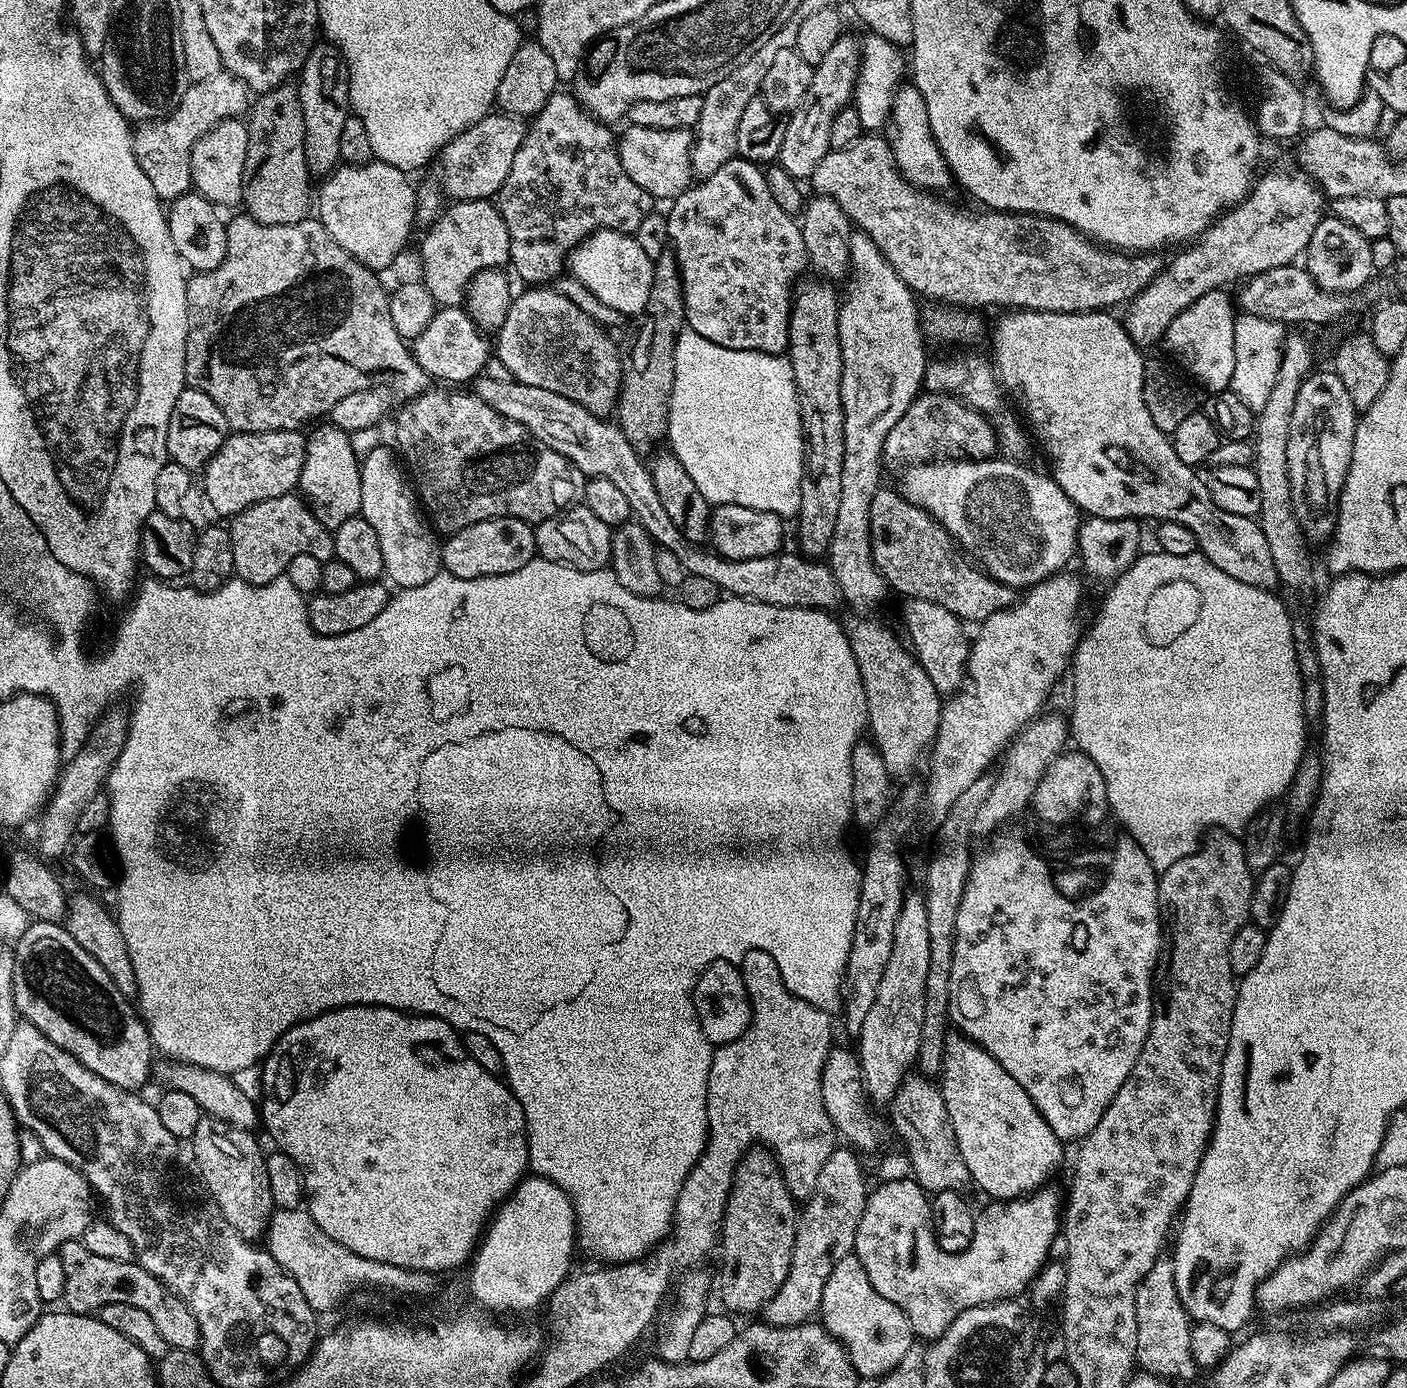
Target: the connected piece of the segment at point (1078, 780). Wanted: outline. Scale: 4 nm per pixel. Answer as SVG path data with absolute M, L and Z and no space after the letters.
M1079 750L1061 751L1048 764L1036 787L1034 797L1035 815L1049 817L1060 825L1062 818L1078 818L1081 825L1087 826L1091 820L1100 820L1110 812L1108 787L1102 778L1102 770L1093 760Z

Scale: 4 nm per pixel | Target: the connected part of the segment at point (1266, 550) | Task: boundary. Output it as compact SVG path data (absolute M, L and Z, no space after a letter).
M1012 310L996 324L996 360L995 367L998 369L999 379L1003 387L1012 391L1012 396L1018 403L1024 407L1024 412L1028 415L1028 420L1032 423L1032 428L1036 431L1036 436L1044 440L1044 448L1048 451L1048 456L1052 459L1052 469L1050 475L1060 489L1072 499L1072 503L1080 509L1081 513L1089 517L1100 517L1102 519L1126 519L1128 517L1143 518L1149 512L1156 522L1174 520L1182 523L1193 532L1197 540L1197 549L1205 556L1218 570L1230 574L1230 578L1238 578L1238 582L1246 582L1250 586L1259 588L1275 589L1278 584L1276 576L1276 567L1270 554L1270 546L1266 546L1266 538L1260 534L1259 523L1251 516L1242 514L1230 514L1222 510L1210 498L1210 490L1207 483L1202 479L1195 467L1190 464L1184 464L1178 454L1174 454L1174 446L1171 439L1154 424L1150 416L1146 402L1143 401L1143 378L1145 357L1140 357L1141 349L1136 343L1128 337L1128 331L1124 329L1123 323L1116 320L1111 311L1101 310L1099 312L1071 312L1062 314L1061 312L1030 312L1027 310Z

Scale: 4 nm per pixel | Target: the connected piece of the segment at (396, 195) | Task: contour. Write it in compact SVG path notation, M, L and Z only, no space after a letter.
M373 159L370 164L344 164L337 167L335 170L328 173L324 184L321 188L318 188L318 196L320 192L320 213L318 213L318 219L323 224L324 229L330 234L330 238L334 238L334 242L338 242L338 246L342 246L342 250L346 250L353 258L358 262L362 262L368 268L373 270L381 270L380 268L388 268L396 260L396 255L403 250L408 244L408 239L412 236L412 227L417 227L418 221L416 218L416 197L418 195L417 189L412 189L412 184L409 177L400 168L395 168L389 164L384 164L383 161Z

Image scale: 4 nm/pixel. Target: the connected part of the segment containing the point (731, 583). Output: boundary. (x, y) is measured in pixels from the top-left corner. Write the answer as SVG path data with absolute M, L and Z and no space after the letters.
M481 374L476 377L474 395L482 398L482 402L486 402L486 406L490 406L492 410L498 410L502 418L510 418L526 426L526 430L535 440L562 454L562 458L569 460L585 477L597 476L614 482L614 486L621 488L622 494L626 494L630 501L632 516L640 523L637 525L647 532L659 547L670 550L681 562L687 575L710 578L710 582L720 587L721 593L732 598L754 600L757 604L821 610L836 610L832 608L841 607L840 587L827 563L813 562L795 551L788 552L789 550L766 558L727 560L715 551L703 552L703 547L691 544L678 530L678 526L670 522L670 514L662 510L658 490L654 490L651 471L645 461L644 464L640 461L643 460L641 453L630 446L619 423L612 421L611 424L611 419L596 416L578 402L562 394L542 390L542 386L526 386L511 378L499 380L496 376L488 375Z

